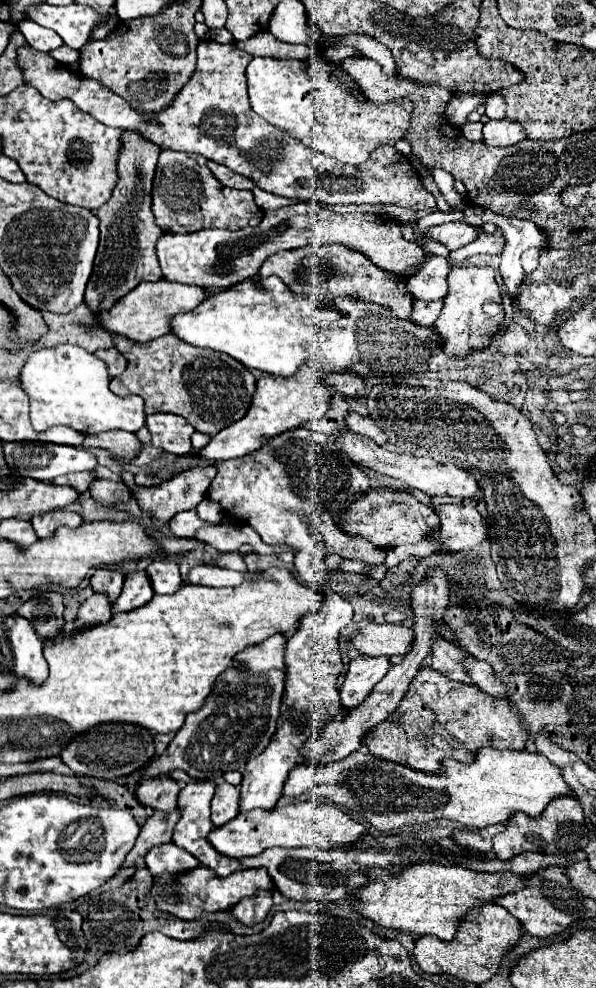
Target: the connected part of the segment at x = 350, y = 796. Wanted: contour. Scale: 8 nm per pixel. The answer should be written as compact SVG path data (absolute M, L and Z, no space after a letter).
M365 747L335 763L303 763L289 771L283 787L285 797L311 795L321 801L337 803L359 813L377 831L393 831L403 825L419 825L427 821L447 819L467 829L483 829L487 825L505 823L513 811L525 811L535 817L557 795L569 795L571 787L563 781L559 767L539 753L483 747L475 751L471 763L455 759L441 761L437 773L415 771L407 765L379 759Z

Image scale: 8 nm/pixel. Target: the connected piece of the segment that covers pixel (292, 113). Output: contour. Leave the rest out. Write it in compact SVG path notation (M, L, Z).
M319 49L319 53L313 53L313 57L311 57L309 61L279 61L279 59L267 59L267 57L253 57L253 61L251 61L249 67L247 67L247 83L249 83L249 99L251 99L251 107L253 107L255 113L261 115L267 123L279 127L281 131L285 131L287 135L291 135L291 137L297 139L299 143L303 143L303 145L307 145L307 147L311 147L311 149L315 149L315 151L321 151L323 155L333 157L333 159L337 159L337 161L341 161L341 163L359 165L359 163L363 163L363 161L369 157L369 153L371 153L373 149L377 149L379 145L395 145L395 143L403 137L405 129L409 127L411 101L403 101L403 99L399 99L399 101L393 101L393 103L387 103L387 105L375 105L375 103L371 103L371 101L367 101L367 99L365 99L365 101L355 101L355 97L353 97L349 91L345 91L343 87L335 85L335 81L329 77L329 71L331 71L331 65L321 57L321 49Z

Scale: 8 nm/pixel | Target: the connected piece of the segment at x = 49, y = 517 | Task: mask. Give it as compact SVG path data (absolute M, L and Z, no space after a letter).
M57 509L57 511L47 511L43 515L37 515L31 519L35 533L43 539L53 535L53 531L59 525L67 525L67 527L79 527L83 523L83 517L79 513L71 513L65 509Z

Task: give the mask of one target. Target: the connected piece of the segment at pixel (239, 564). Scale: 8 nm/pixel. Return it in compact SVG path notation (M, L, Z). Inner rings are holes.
M235 552L221 553L210 564L225 567L226 569L233 569L235 571L245 572L247 571L244 558L239 556Z

